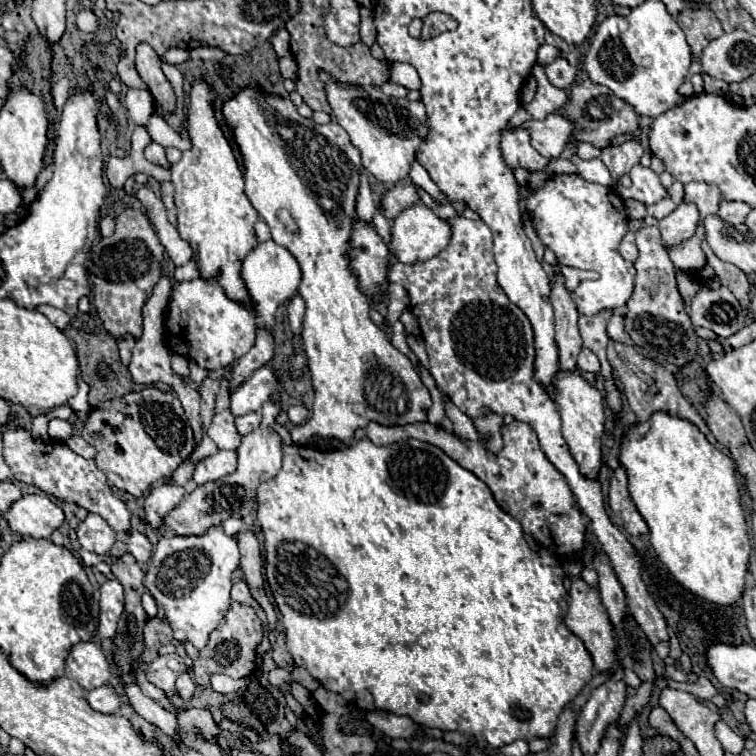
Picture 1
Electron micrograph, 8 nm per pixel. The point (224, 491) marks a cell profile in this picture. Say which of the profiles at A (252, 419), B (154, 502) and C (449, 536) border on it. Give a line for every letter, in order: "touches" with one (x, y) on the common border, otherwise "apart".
A: touches (256, 427)
B: touches (169, 510)
C: touches (269, 478)

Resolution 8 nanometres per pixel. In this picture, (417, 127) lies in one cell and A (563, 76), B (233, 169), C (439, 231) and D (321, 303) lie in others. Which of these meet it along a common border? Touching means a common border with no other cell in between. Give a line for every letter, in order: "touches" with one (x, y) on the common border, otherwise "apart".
A: apart
B: apart
C: apart
D: touches (351, 141)

